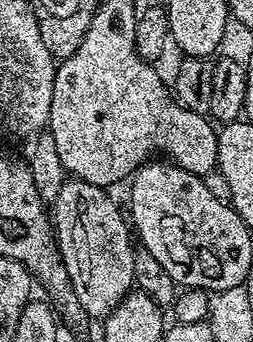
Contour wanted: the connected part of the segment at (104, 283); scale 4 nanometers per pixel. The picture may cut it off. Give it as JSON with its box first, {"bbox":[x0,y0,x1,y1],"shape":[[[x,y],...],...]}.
{"bbox":[50,175,135,319],"shape":[[[72,175],[64,180],[50,205],[52,228],[56,230],[56,243],[66,263],[74,295],[78,295],[85,314],[97,319],[107,317],[123,297],[133,292],[135,282],[134,237],[125,214],[124,217],[120,214],[108,192],[107,188]]]}

